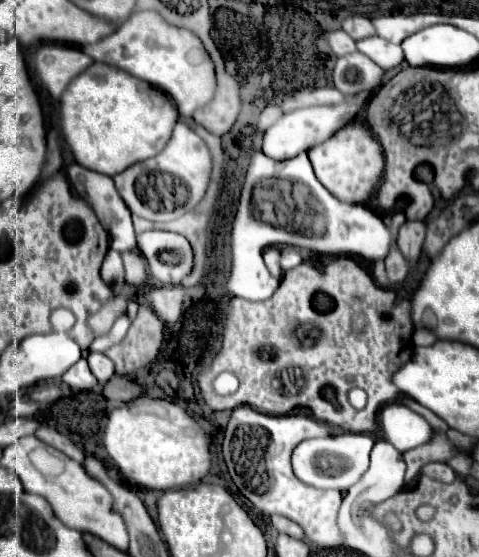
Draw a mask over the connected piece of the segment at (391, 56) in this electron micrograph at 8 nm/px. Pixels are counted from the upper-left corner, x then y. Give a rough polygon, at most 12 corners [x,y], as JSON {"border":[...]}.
{"border":[[379,38],[359,40],[357,50],[383,70],[403,64],[401,46]]}

